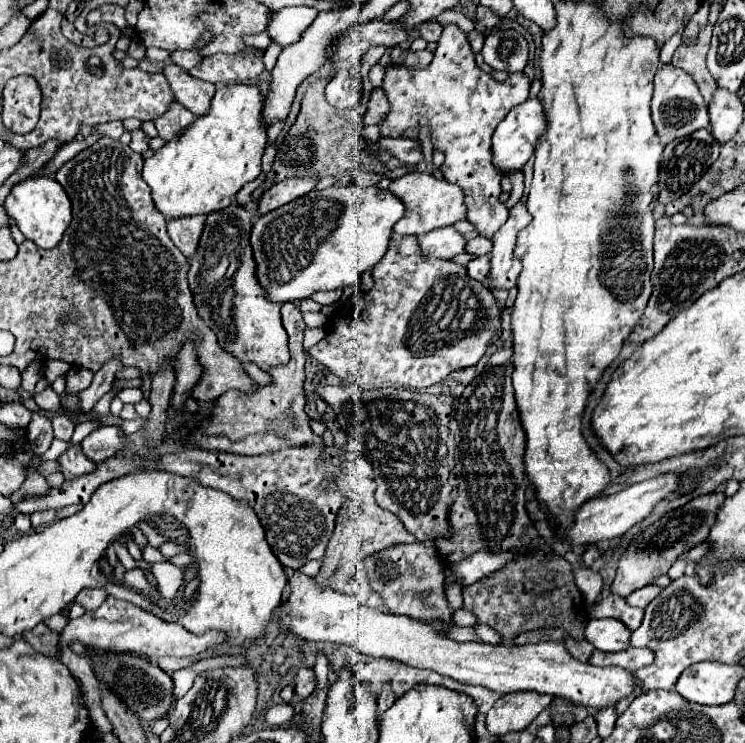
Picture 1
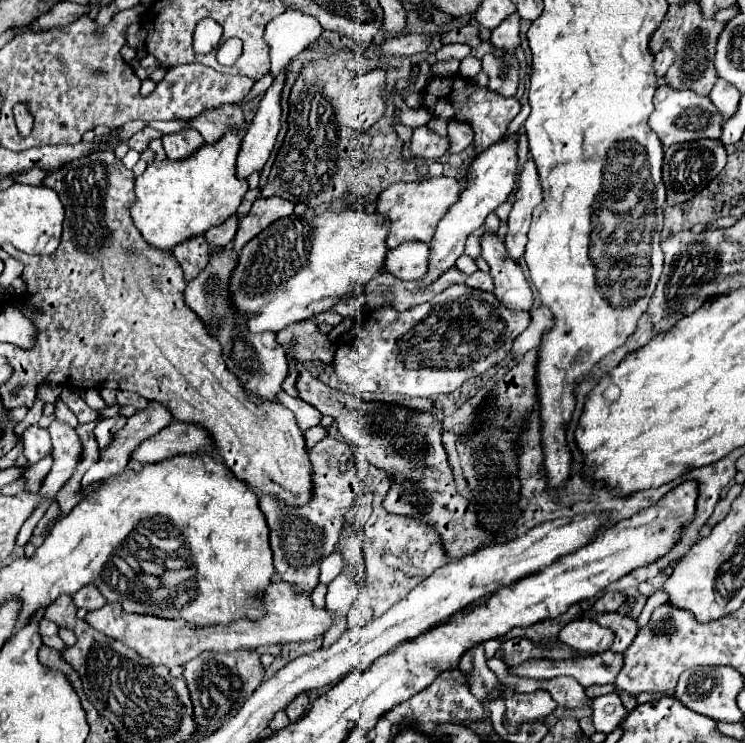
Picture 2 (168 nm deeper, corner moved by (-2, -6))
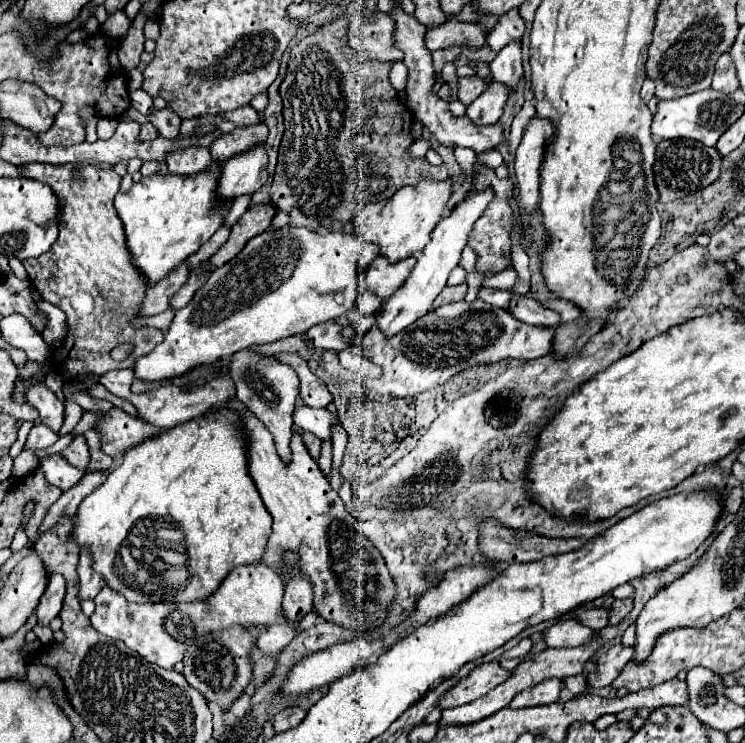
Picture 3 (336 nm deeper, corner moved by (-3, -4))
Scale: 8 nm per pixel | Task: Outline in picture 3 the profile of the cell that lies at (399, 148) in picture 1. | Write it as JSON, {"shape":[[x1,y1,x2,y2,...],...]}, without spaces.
{"shape":[[396,1,396,7,390,11,390,17,394,21,394,45,398,45,398,49,404,51,404,59,402,63,408,67,408,81,406,81,406,93,408,93,408,105,412,105,412,113,416,115,416,119,420,119,424,123,424,127,430,131,430,135,440,143,440,145,460,145,460,147,470,147,476,153,488,151,492,147,496,147,502,139,502,127,500,123,496,125,474,125,468,117,454,117,448,111,448,103,442,101,438,95,432,93,432,85,434,85,434,69,432,69,432,55,430,51,424,47,424,33,428,31,422,23,418,23,414,17,406,15,402,11,402,5]]}

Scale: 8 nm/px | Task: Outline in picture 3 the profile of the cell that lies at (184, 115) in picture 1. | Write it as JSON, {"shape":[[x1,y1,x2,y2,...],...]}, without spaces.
{"shape":[[192,147,192,149,178,149,178,153,170,153,166,157,168,171,178,173,178,175,194,175,212,165,212,157,208,149]]}

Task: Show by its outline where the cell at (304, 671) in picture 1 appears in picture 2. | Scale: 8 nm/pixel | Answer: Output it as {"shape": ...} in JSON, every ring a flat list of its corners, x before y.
{"shape":[[299,695,297,699,293,699,293,703,289,703,289,707,285,709,287,717,291,723,295,723,297,719,301,719,309,709,309,697,307,695]]}

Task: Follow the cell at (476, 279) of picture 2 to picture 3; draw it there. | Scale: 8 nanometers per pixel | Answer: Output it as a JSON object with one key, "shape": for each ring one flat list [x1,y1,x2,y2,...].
{"shape":[[482,287,478,291,478,297,484,299,486,303,490,305,496,305,496,307,508,307,508,301,510,301,510,293,504,291,504,289,490,289,490,287]]}

